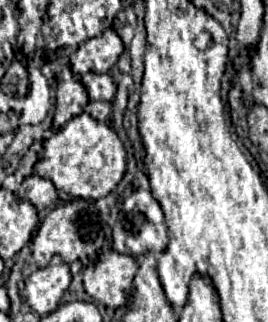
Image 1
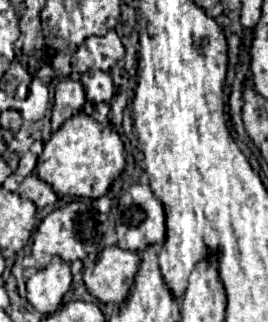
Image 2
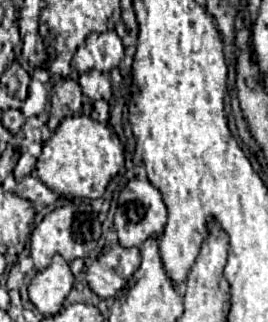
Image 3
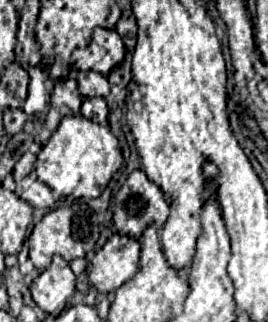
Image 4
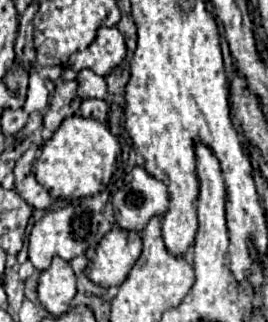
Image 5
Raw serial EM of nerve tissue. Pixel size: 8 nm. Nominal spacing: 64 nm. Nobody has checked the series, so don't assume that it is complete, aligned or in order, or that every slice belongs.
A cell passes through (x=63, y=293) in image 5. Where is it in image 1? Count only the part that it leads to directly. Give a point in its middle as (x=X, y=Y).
(x=45, y=287)

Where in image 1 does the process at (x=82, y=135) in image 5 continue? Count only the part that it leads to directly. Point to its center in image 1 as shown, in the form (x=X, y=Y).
(x=86, y=160)

